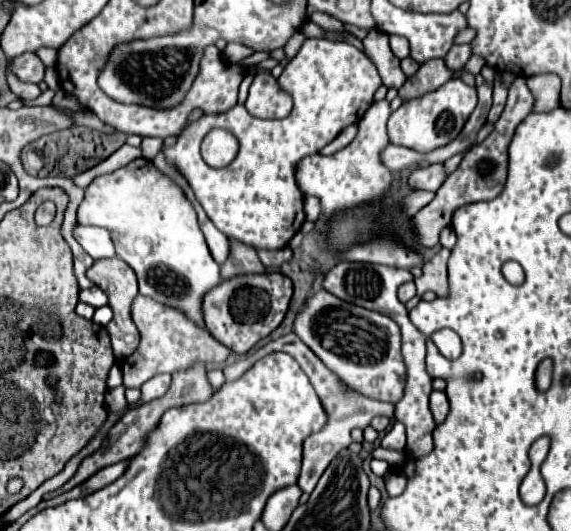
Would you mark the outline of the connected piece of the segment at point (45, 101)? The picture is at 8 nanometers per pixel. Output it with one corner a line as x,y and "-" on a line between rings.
47,89
46,91
42,92
41,95
36,98
35,100
24,100
24,106
48,106
50,105
53,97
55,95
55,91
51,89

